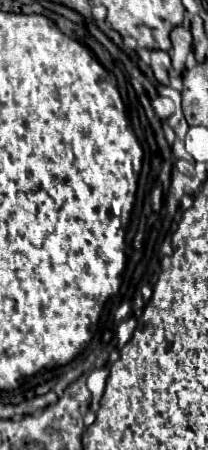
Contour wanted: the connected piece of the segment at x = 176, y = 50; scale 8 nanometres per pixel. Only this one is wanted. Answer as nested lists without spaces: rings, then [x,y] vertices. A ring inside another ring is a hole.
[[[176,25],[170,33],[172,39],[172,49],[170,49],[170,57],[172,57],[172,67],[176,73],[184,71],[184,63],[186,63],[186,55],[192,51],[192,35],[190,29],[186,29],[184,25]]]

